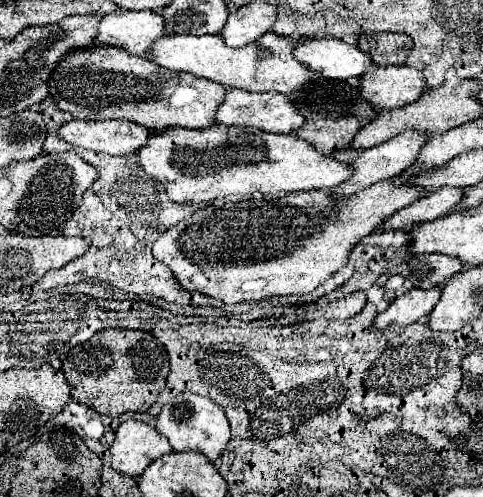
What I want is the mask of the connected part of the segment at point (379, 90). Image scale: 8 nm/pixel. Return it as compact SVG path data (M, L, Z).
M408 65L370 67L360 77L360 95L376 109L388 111L414 103L424 93L422 75Z

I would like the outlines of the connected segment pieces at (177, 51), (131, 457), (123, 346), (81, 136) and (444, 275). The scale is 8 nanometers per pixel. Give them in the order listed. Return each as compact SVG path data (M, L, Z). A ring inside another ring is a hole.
M272 31L264 33L258 41L230 49L224 45L220 35L164 35L152 47L148 47L148 59L170 71L186 71L196 77L220 83L224 87L244 89L244 91L276 91L290 95L302 89L310 79L310 69L292 57L294 47L300 39L284 39Z
M128 419L118 427L110 453L112 467L118 473L138 479L154 459L172 453L172 447L168 439L148 423Z
M104 329L86 341L84 347L68 353L62 361L62 373L72 387L72 399L86 403L102 415L120 417L122 413L146 413L156 403L158 395L166 387L170 361L164 345L146 331ZM92 365L102 367L88 371Z
M72 119L58 129L62 141L108 155L134 155L148 139L150 129L130 121L80 121Z
M444 253L412 255L408 261L408 267L410 267L408 279L418 289L442 287L450 277L466 269L466 265L460 259L452 255L444 255Z

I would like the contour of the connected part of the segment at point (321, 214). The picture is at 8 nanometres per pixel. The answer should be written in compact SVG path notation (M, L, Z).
M398 175L398 177L392 177L388 181L382 181L382 183L376 183L352 197L346 197L346 199L328 199L328 193L330 191L308 191L308 193L288 193L284 197L274 197L274 195L262 195L262 197L250 197L250 199L244 199L244 201L238 201L234 203L232 209L236 209L232 213L232 217L210 217L210 219L184 219L180 223L176 223L174 227L170 227L168 231L164 231L156 243L152 245L152 255L170 267L174 279L180 283L182 289L190 291L190 293L202 293L206 297L214 297L214 299L220 299L228 305L232 303L246 303L246 301L260 301L260 299L270 299L270 297L282 297L282 295L304 295L304 293L310 293L314 291L320 283L324 283L332 273L336 273L340 267L346 265L348 261L348 253L350 249L366 235L370 235L374 231L374 227L378 227L386 217L390 217L392 213L396 213L398 209L402 207L408 207L410 203L414 203L416 199L420 199L424 195L424 191L420 191L420 187L408 187L406 181L410 179L410 175Z

